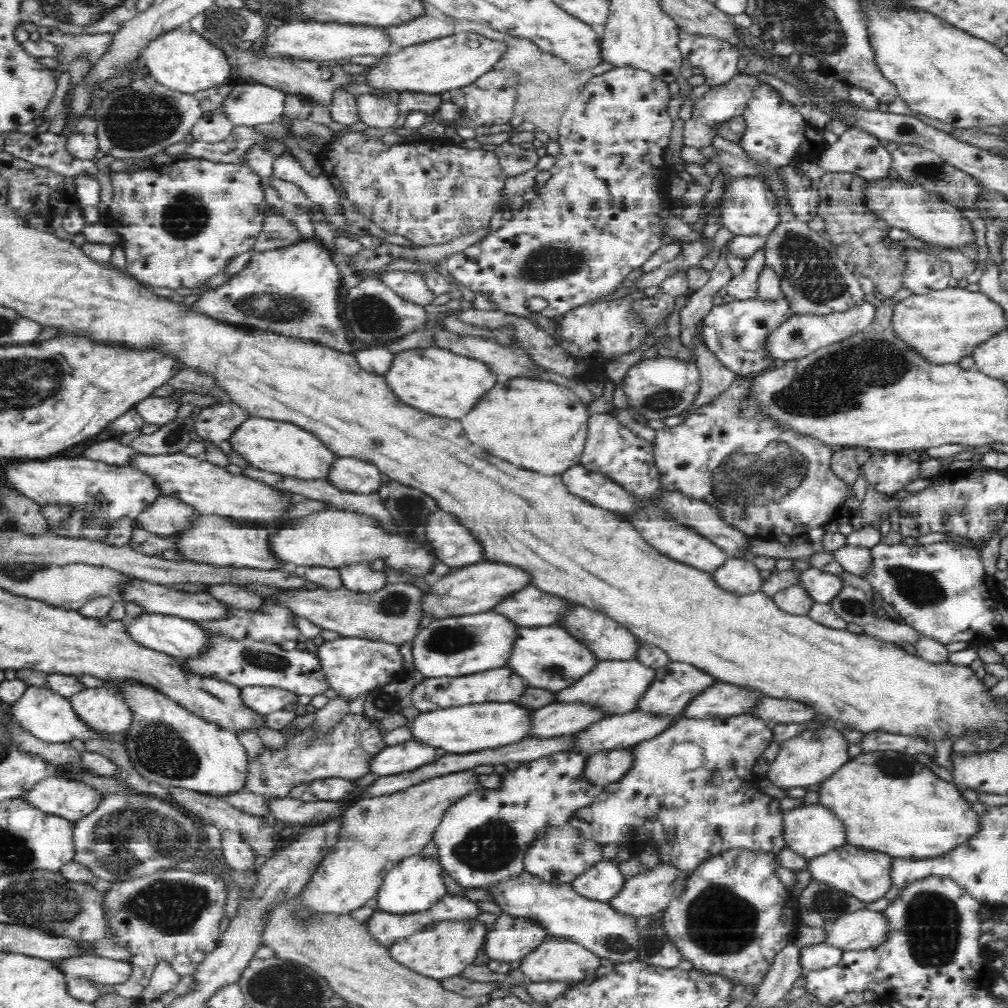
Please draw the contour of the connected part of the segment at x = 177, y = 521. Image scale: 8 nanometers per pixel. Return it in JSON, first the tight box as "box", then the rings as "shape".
{"box":[136,493,200,538],"shape":[[[162,493],[136,516],[136,527],[162,538],[178,537],[194,530],[200,511],[180,498]]]}

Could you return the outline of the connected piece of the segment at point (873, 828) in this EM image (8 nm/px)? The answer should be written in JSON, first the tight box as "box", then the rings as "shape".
{"box":[819,751,983,858],"shape":[[[906,751],[860,754],[822,782],[819,793],[819,802],[836,811],[837,816],[845,821],[849,832],[848,843],[878,849],[895,857],[940,858],[968,844],[983,832],[980,814],[974,810],[972,802],[964,798],[956,784],[943,780]]]}

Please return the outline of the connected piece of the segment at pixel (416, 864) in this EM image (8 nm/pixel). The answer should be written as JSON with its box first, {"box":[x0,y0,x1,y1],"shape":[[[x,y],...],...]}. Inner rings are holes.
{"box":[376,851,449,913],"shape":[[[421,851],[403,856],[386,873],[380,892],[376,896],[377,906],[383,911],[394,913],[426,910],[449,895],[444,874],[446,874],[446,869],[440,862],[440,857],[426,856]]]}

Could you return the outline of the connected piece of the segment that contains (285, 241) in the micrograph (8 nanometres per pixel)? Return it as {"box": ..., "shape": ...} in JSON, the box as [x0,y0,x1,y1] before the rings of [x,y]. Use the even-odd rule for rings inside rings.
{"box":[253,210,304,251],"shape":[[[270,210],[268,214],[269,218],[266,219],[262,233],[259,234],[257,242],[253,246],[254,251],[288,248],[288,246],[294,246],[304,240],[297,228],[275,210]]]}

